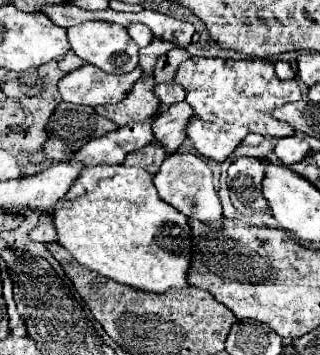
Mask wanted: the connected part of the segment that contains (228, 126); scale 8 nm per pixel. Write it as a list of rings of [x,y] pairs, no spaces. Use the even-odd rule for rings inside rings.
[[[193,56],[179,66],[177,84],[185,88],[185,102],[189,102],[195,110],[195,120],[187,126],[187,136],[191,138],[195,150],[209,160],[225,162],[251,132],[275,138],[295,134],[287,122],[275,120],[271,110],[299,100],[301,90],[295,80],[279,80],[271,60],[223,60]]]

